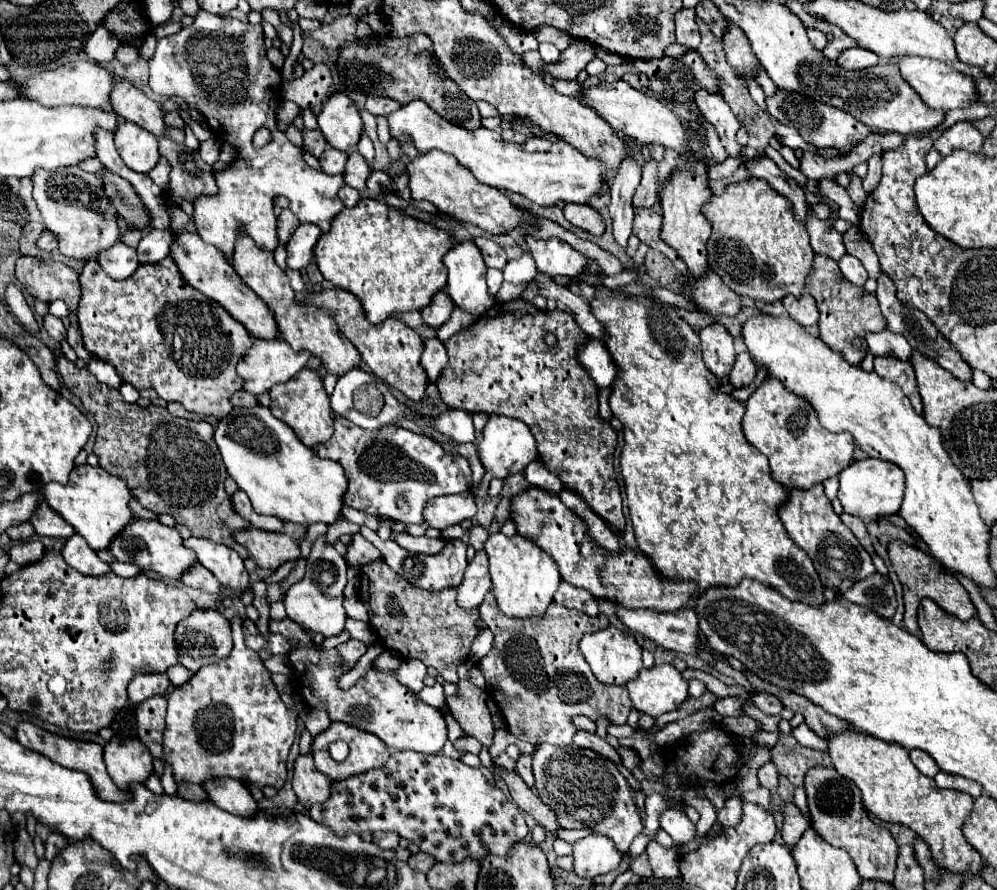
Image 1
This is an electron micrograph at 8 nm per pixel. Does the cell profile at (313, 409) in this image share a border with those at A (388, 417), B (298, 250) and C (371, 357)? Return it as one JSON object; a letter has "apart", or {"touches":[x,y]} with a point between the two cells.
{"A":{"touches":[330,405]},"B":"apart","C":"apart"}

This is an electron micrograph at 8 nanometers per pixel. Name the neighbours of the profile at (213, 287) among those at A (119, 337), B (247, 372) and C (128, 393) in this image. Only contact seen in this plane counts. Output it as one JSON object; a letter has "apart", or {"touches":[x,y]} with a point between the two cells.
{"A":{"touches":[209,297]},"B":{"touches":[264,338]},"C":"apart"}

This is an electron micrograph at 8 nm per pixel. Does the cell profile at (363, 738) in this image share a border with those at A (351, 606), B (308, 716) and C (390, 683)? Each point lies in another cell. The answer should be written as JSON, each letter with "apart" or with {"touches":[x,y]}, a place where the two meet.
{"A":"apart","B":{"touches":[323,730]},"C":{"touches":[365,731]}}

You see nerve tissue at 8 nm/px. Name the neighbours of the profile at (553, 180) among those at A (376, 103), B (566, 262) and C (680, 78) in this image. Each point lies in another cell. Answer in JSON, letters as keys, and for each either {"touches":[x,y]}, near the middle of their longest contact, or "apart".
{"A":{"touches":[394,110]},"B":"apart","C":"apart"}

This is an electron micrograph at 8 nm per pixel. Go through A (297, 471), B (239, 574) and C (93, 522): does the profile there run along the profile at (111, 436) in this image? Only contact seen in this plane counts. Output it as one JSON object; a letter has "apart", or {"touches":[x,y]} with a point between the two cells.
{"A":{"touches":[219,452]},"B":{"touches":[216,542]},"C":{"touches":[117,477]}}

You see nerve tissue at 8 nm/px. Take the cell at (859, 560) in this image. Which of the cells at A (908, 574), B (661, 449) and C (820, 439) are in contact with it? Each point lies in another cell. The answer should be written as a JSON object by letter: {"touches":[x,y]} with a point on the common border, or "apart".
{"A":"apart","B":{"touches":[796,542]},"C":{"touches":[806,488]}}

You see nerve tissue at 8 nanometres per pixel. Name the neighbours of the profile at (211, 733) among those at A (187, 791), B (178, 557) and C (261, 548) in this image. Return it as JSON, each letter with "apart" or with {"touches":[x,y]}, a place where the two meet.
{"A":{"touches":[189,782]},"B":"apart","C":"apart"}

